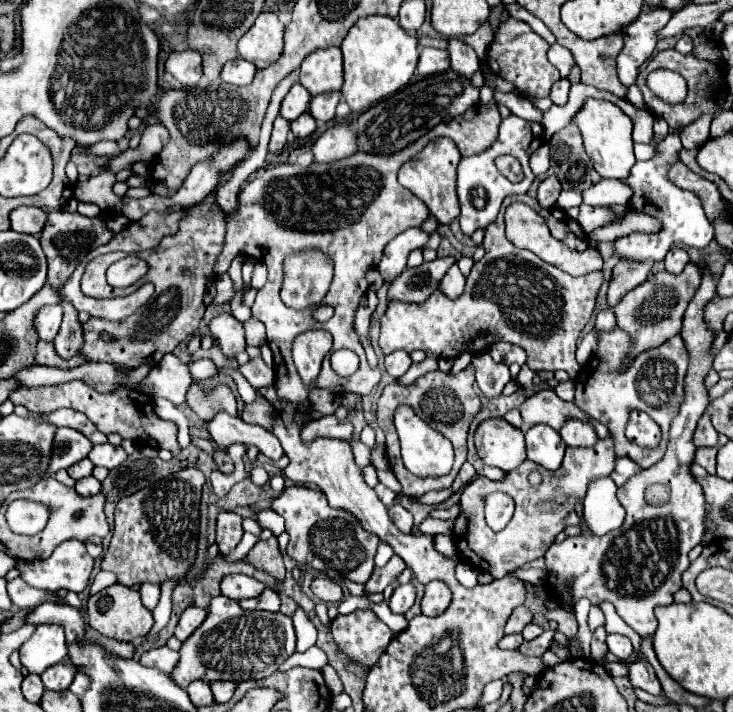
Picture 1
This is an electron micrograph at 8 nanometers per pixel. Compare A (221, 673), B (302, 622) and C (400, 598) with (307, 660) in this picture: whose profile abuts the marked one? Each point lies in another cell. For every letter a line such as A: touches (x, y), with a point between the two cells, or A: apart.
A: touches (286, 659)
B: touches (305, 650)
C: apart

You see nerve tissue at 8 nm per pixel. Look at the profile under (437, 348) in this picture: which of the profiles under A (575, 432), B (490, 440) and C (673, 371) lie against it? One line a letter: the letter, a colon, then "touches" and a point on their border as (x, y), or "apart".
A: apart
B: apart
C: touches (577, 372)

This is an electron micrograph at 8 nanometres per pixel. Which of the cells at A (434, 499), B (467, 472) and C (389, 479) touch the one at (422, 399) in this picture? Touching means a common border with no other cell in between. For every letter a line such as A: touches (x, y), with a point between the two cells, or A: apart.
A: touches (430, 491)
B: touches (457, 474)
C: touches (396, 478)

